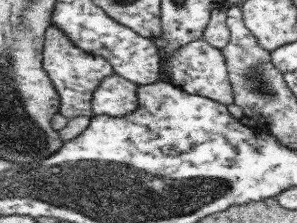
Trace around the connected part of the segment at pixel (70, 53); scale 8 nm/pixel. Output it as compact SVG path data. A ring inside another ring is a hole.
M50 25L45 31L43 68L60 98L59 113L64 117L86 116L91 119L92 96L97 85L113 73L112 64L103 57L90 55L76 47L63 31Z

